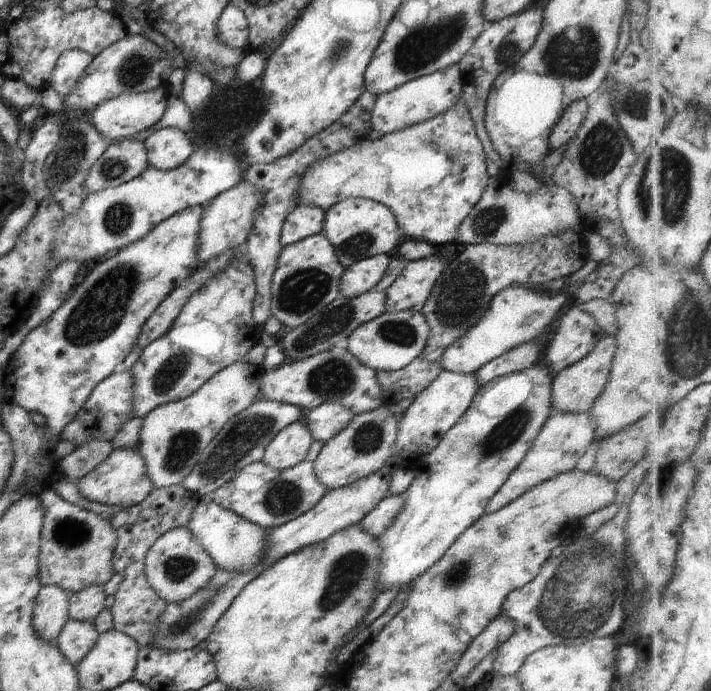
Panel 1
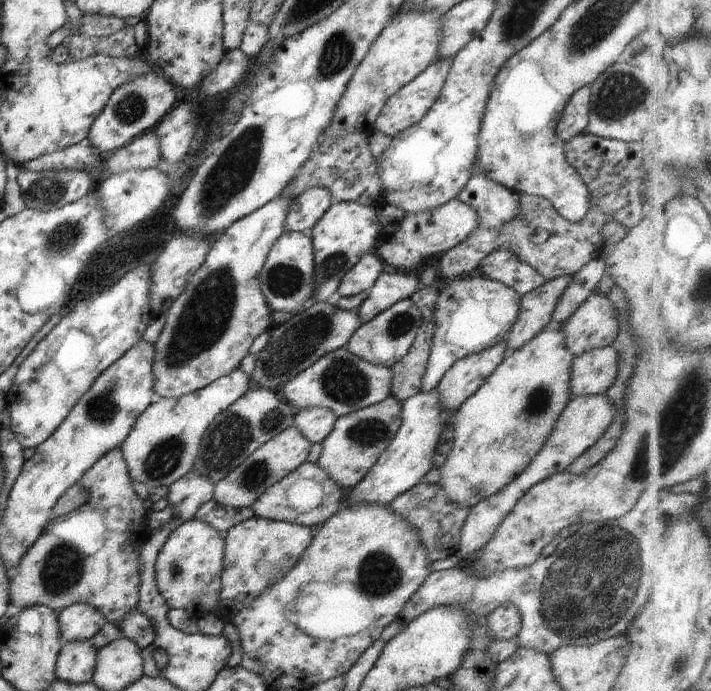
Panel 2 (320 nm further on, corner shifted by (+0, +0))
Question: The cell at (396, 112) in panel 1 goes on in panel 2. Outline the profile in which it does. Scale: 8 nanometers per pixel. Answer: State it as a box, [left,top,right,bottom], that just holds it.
[370,58,451,139]

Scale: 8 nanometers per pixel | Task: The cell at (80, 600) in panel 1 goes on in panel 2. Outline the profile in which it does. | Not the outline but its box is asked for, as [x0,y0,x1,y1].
[58,603,107,643]

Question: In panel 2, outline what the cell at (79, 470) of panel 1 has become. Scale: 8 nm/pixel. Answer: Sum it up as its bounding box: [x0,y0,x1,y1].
[9,447,148,624]

